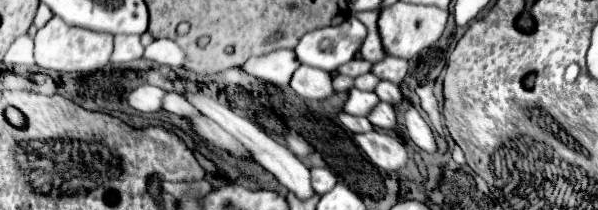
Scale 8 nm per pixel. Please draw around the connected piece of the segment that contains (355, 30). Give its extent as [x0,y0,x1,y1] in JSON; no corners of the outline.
[295,17,365,73]

